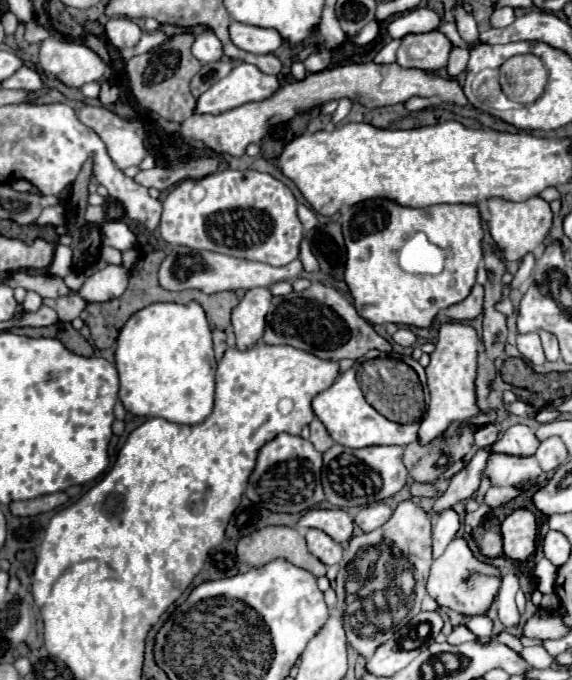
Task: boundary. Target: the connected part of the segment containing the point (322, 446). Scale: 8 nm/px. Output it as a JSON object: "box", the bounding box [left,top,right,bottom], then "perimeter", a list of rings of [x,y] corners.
{"box":[310,419,334,453],"perimeter":[[[314,419],[310,423],[310,441],[316,447],[316,451],[320,451],[320,453],[324,453],[326,449],[330,449],[334,445],[332,437],[328,435],[328,431],[324,429],[324,425],[318,419]]]}

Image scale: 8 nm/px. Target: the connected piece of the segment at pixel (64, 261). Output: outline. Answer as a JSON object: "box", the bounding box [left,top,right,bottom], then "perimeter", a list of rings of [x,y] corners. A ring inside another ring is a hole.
{"box":[50,245,72,277],"perimeter":[[[58,245],[54,261],[50,265],[50,273],[56,277],[66,277],[70,269],[72,269],[72,249],[68,245]]]}

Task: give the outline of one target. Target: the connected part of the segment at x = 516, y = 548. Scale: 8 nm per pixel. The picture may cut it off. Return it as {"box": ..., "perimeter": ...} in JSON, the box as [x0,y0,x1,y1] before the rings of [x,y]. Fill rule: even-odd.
{"box":[500,509,536,559],"perimeter":[[[528,509],[512,511],[500,525],[504,555],[510,559],[528,559],[536,547],[536,517]]]}

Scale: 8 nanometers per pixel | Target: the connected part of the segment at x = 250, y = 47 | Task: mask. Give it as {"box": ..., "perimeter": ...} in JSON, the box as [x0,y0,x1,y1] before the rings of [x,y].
{"box":[230,21,282,53],"perimeter":[[[232,21],[230,27],[230,39],[238,49],[250,51],[250,53],[274,53],[282,45],[282,37],[278,35],[276,29],[264,29],[264,27],[254,27],[246,23]]]}

